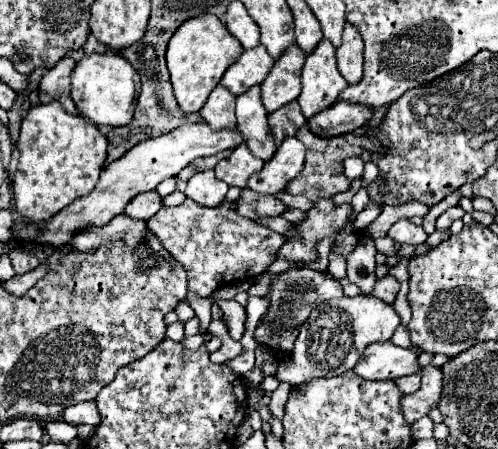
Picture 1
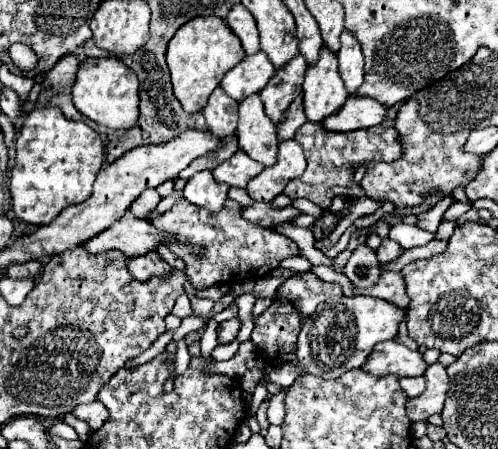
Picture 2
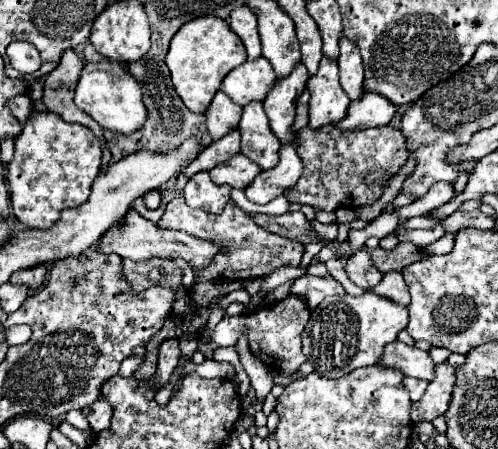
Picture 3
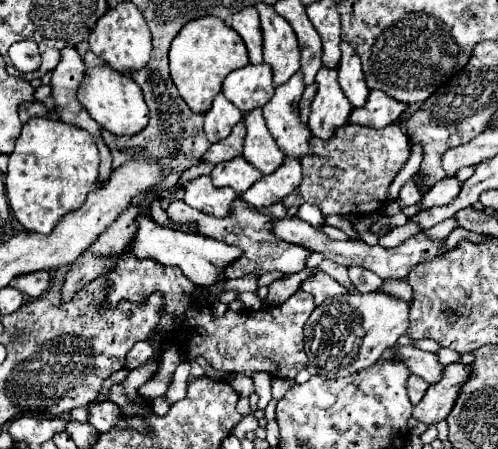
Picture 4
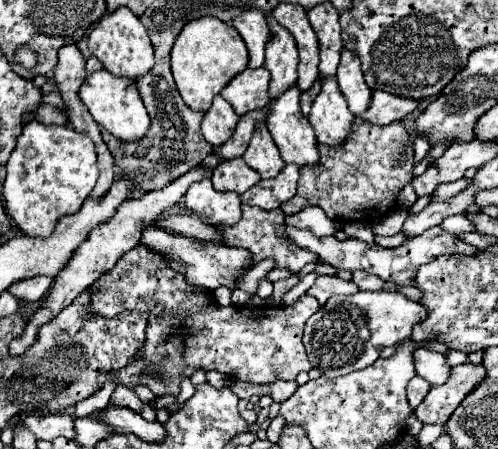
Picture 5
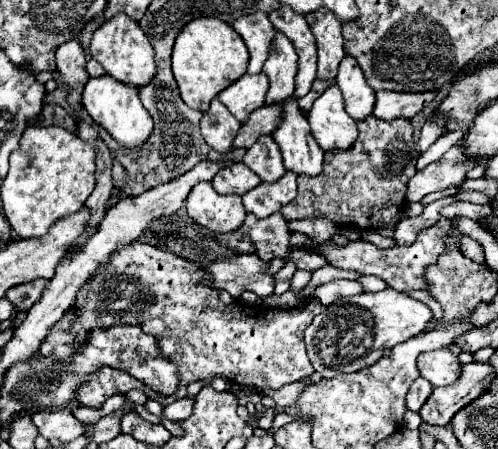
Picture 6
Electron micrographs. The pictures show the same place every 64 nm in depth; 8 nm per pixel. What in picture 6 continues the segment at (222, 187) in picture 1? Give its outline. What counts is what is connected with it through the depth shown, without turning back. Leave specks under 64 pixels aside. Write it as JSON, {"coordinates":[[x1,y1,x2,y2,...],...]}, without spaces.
{"coordinates":[[200,182,192,188,186,200,186,210,196,224,218,234,238,230,246,218,242,198,236,194,222,196,210,182]]}

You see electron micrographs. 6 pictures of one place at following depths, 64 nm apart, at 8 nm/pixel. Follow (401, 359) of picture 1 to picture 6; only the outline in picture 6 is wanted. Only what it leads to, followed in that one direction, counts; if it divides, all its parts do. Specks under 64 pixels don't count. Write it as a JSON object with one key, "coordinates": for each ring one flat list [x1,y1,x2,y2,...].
{"coordinates":[[434,350,420,354,418,368,420,368,420,376,426,378,432,386,454,384,462,372,462,364,458,356,450,350]]}

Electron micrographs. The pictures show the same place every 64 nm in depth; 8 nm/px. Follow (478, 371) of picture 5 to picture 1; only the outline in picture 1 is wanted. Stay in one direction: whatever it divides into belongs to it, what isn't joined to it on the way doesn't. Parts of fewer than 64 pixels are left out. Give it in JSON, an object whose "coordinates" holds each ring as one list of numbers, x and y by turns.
{"coordinates":[[428,364,426,368,422,368,422,386,418,392,414,394,406,394,402,398,402,410,404,410,404,418,412,424,418,418,426,416,430,412,430,408,436,408,442,396,442,388,444,388,444,374,442,368]]}

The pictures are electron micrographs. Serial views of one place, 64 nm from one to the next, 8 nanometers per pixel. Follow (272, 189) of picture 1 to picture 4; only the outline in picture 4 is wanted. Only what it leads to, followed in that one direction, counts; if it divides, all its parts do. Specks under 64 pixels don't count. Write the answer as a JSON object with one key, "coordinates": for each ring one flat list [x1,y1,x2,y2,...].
{"coordinates":[[286,158,274,174,262,176,262,180,252,184,252,188,248,188,240,198,256,208,272,206,294,192,300,186,300,180,300,162,296,162,294,158]]}

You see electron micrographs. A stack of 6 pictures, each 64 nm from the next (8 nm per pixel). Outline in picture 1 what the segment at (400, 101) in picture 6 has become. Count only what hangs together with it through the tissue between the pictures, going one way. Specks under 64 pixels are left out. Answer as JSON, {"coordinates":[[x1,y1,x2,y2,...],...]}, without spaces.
{"coordinates":[[340,100,332,108,308,120,308,124,314,134,328,138,328,136,340,136,340,134,366,126,372,114,374,114,372,106,362,106,362,104]]}

